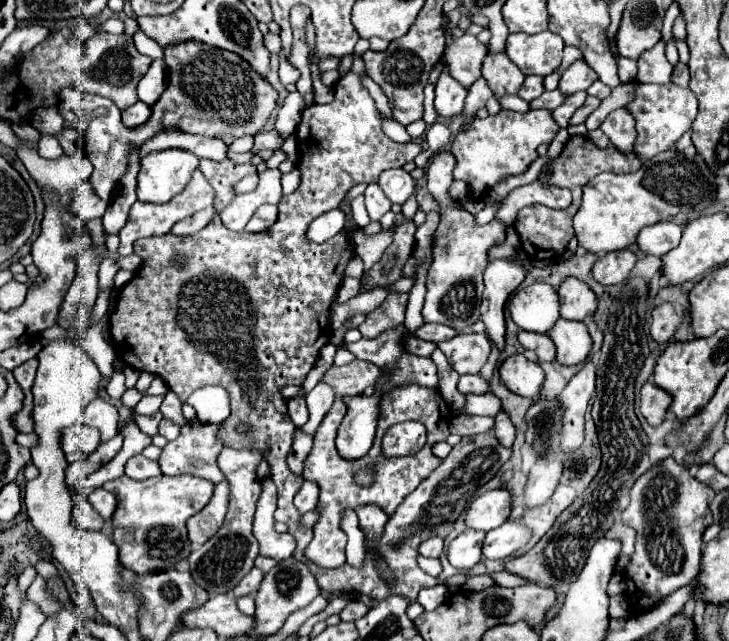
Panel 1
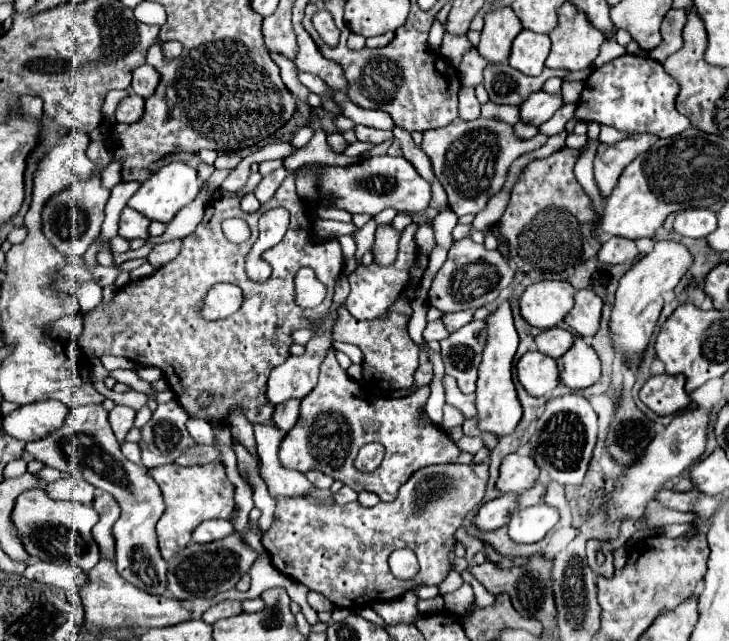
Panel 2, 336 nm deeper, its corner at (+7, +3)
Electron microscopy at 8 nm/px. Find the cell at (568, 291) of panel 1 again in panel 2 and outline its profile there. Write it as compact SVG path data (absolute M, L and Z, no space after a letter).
M582 289L576 291L576 305L570 309L564 321L574 329L574 333L582 335L584 339L590 339L598 331L600 311L602 311L600 297L596 297L596 293L588 289Z

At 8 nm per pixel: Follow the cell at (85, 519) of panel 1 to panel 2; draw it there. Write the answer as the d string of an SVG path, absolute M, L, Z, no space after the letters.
M80 475L62 477L54 483L46 485L46 493L52 499L68 499L68 501L80 501L80 503L92 503L96 495L96 487L86 483Z

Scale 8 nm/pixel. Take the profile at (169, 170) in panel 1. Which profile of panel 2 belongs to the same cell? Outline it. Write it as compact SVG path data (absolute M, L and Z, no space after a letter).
M172 161L172 163L164 165L162 169L158 169L156 175L152 175L146 183L140 185L140 189L128 201L128 207L136 209L138 213L142 213L144 217L148 217L150 221L170 223L174 219L174 215L182 207L186 207L188 203L194 201L194 197L198 195L200 187L202 187L202 181L198 179L198 173L192 167L188 167L182 161Z

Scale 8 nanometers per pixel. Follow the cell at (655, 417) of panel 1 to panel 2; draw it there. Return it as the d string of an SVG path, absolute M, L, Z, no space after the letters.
M656 375L640 389L640 401L658 415L672 415L690 405L690 395L684 389L684 375Z

